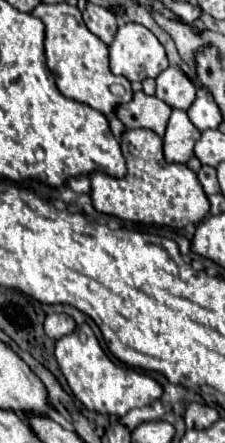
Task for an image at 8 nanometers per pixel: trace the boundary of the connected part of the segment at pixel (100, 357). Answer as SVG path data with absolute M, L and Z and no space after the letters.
M88 324L76 326L72 334L62 336L56 342L56 360L68 380L74 396L88 408L106 416L126 416L132 408L150 406L162 396L162 388L156 380L146 374L140 374L124 364L114 364L100 348L92 328Z

